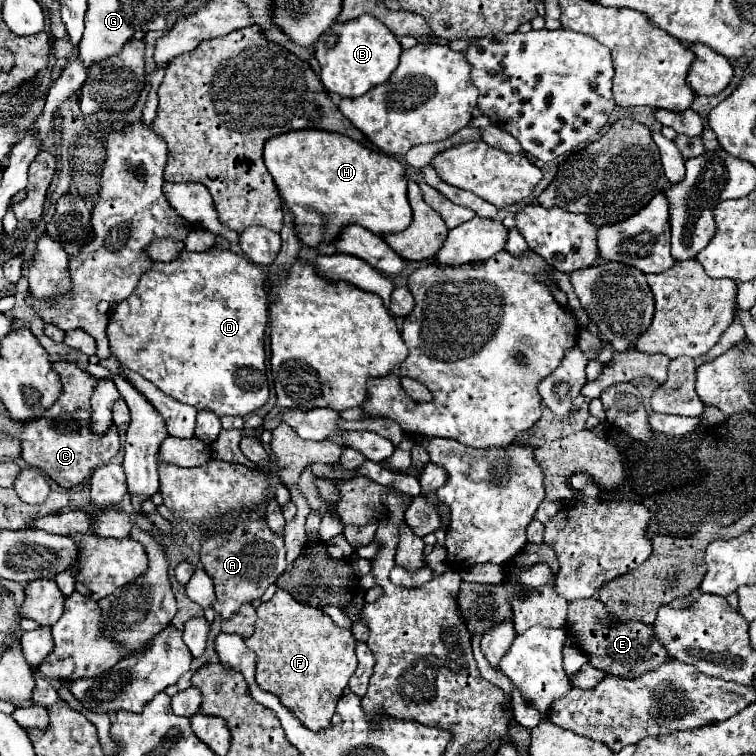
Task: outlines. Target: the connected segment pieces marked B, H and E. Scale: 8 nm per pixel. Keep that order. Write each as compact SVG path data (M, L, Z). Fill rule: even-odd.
M366 14L348 22L336 22L324 30L316 42L314 54L320 62L320 80L324 88L342 98L356 98L388 80L398 66L402 48L396 36L380 20Z
M298 130L274 136L264 142L264 164L272 174L280 196L294 214L296 232L302 244L314 248L322 242L332 242L346 224L360 224L374 234L402 232L412 222L412 208L406 198L406 174L398 160L388 154L370 150L360 142L350 140L338 132Z
M598 598L572 600L568 606L568 618L566 618L564 628L570 634L574 632L578 646L588 656L588 662L592 662L594 668L604 670L606 674L614 674L622 678L636 678L670 660L666 650L662 650L662 644L658 642L658 638L654 638L652 626L636 622L636 620L612 618L604 602L598 602Z

